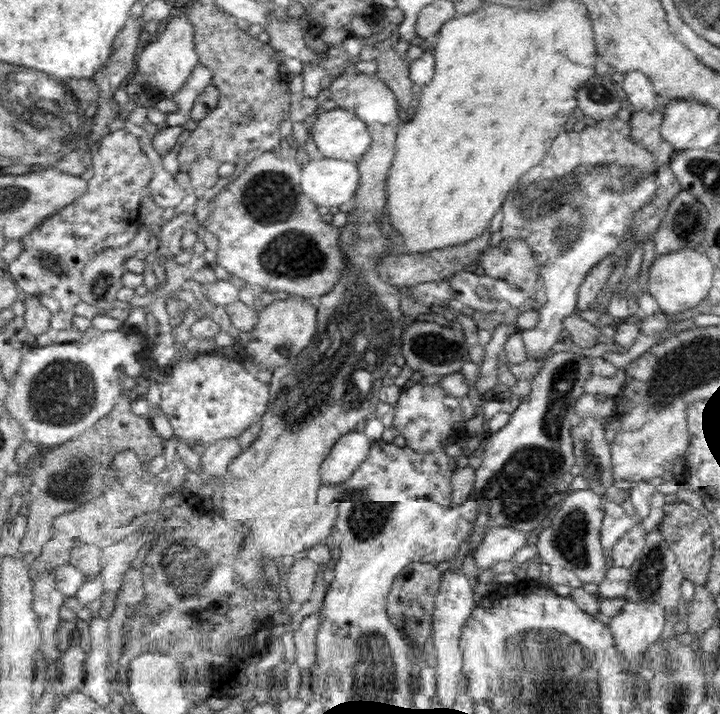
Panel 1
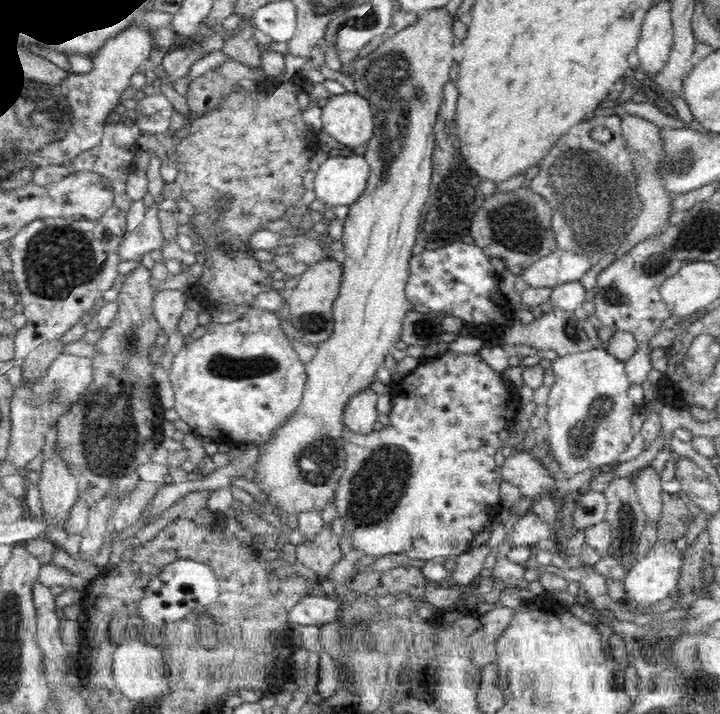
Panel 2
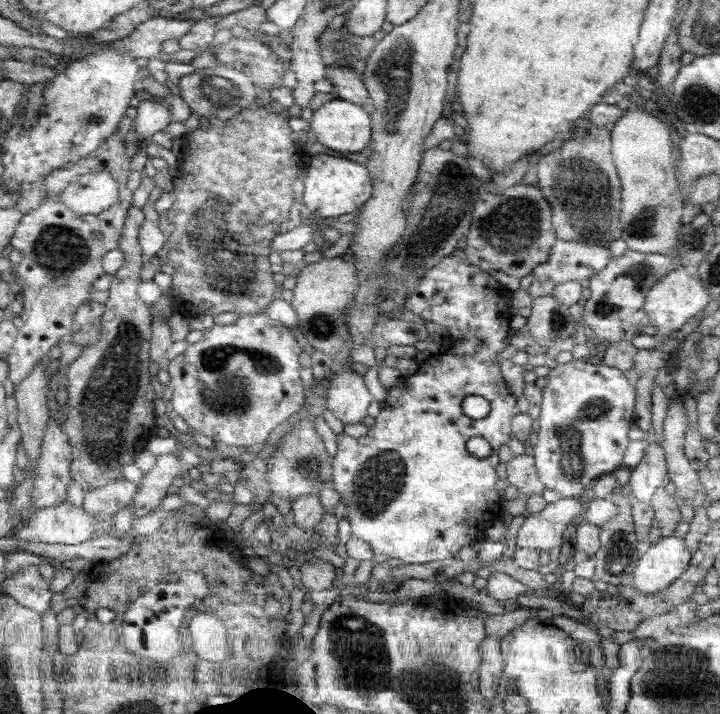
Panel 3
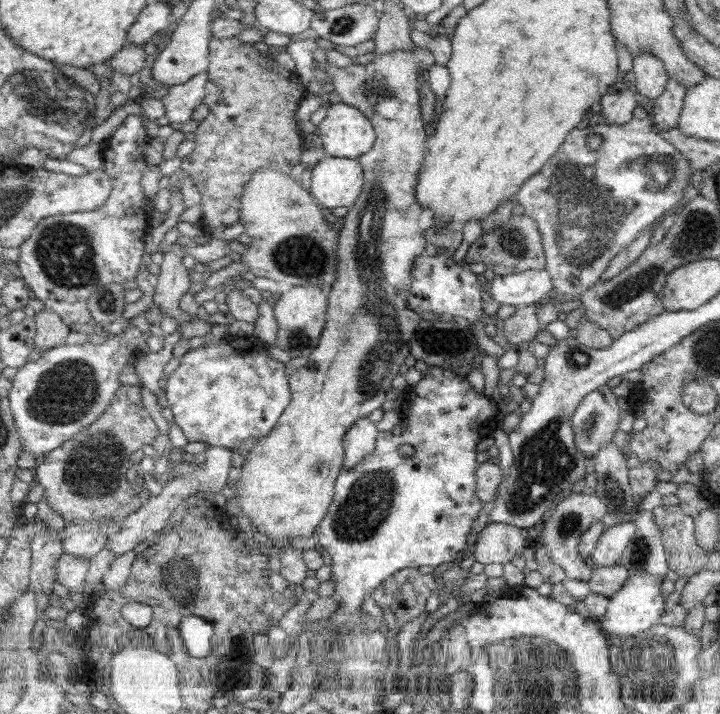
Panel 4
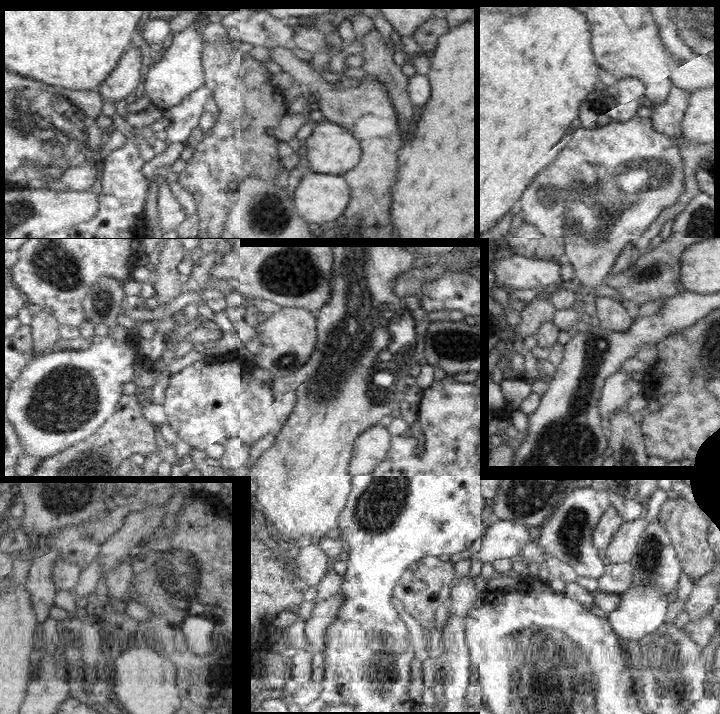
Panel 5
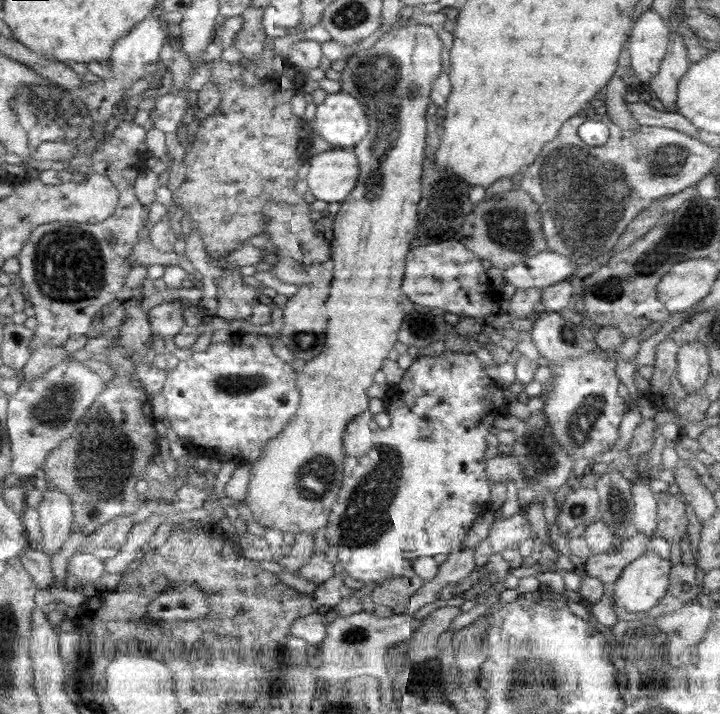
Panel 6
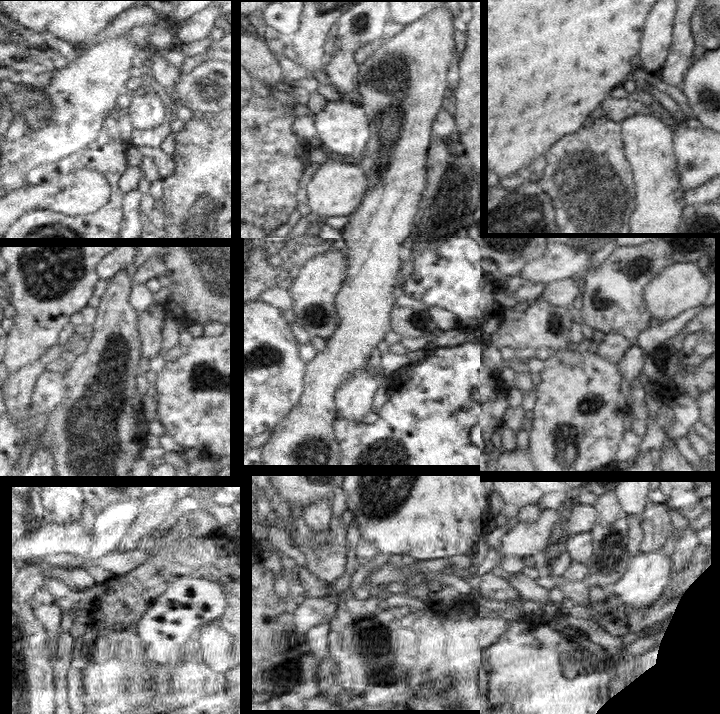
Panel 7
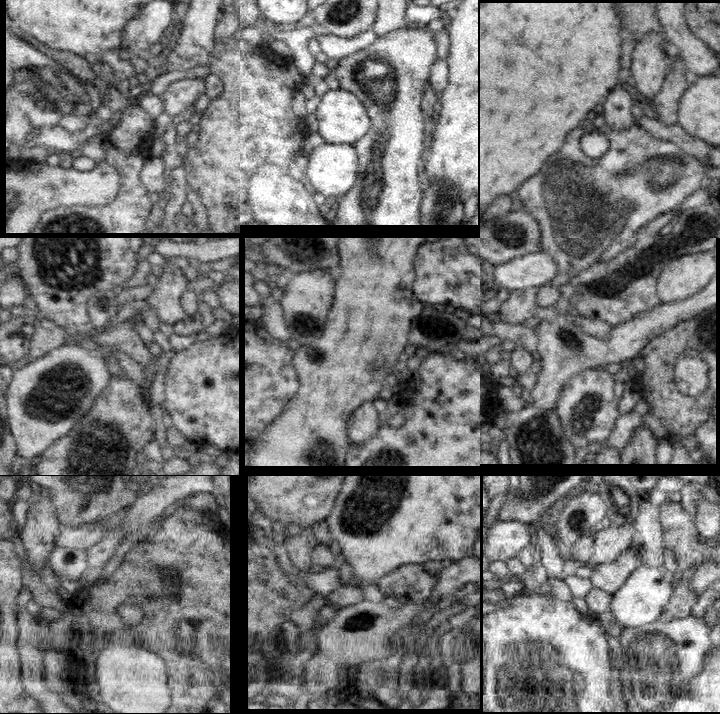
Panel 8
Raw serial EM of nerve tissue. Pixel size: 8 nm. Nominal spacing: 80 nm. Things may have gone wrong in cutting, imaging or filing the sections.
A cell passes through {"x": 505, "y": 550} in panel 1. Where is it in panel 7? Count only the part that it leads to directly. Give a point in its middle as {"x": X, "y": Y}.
{"x": 527, "y": 539}

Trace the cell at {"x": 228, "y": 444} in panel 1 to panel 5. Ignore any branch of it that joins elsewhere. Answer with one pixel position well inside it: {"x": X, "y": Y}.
{"x": 238, "y": 452}

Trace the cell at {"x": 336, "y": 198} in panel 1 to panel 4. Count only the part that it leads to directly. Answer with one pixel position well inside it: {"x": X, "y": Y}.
{"x": 337, "y": 183}

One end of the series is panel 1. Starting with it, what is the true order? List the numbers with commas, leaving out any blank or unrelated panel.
1, 5, 4, 8, 6, 2, 7, 3

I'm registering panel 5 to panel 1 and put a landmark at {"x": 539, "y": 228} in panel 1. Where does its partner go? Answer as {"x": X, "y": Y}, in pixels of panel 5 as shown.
{"x": 555, "y": 226}

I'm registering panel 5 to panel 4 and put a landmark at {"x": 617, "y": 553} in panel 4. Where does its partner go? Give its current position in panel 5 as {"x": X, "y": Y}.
{"x": 627, "y": 549}

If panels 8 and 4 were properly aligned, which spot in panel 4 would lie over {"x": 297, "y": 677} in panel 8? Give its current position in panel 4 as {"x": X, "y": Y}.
{"x": 290, "y": 682}

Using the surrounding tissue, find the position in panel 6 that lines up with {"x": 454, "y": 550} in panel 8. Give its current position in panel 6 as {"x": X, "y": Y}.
{"x": 445, "y": 546}

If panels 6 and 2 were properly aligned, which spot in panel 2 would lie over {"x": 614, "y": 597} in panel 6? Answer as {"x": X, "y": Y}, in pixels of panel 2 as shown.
{"x": 622, "y": 600}

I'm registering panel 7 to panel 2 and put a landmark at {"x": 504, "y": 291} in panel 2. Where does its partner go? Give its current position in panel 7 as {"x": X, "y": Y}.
{"x": 492, "y": 291}

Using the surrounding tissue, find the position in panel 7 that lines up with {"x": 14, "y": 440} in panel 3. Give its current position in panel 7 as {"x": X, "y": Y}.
{"x": 3, "y": 449}

